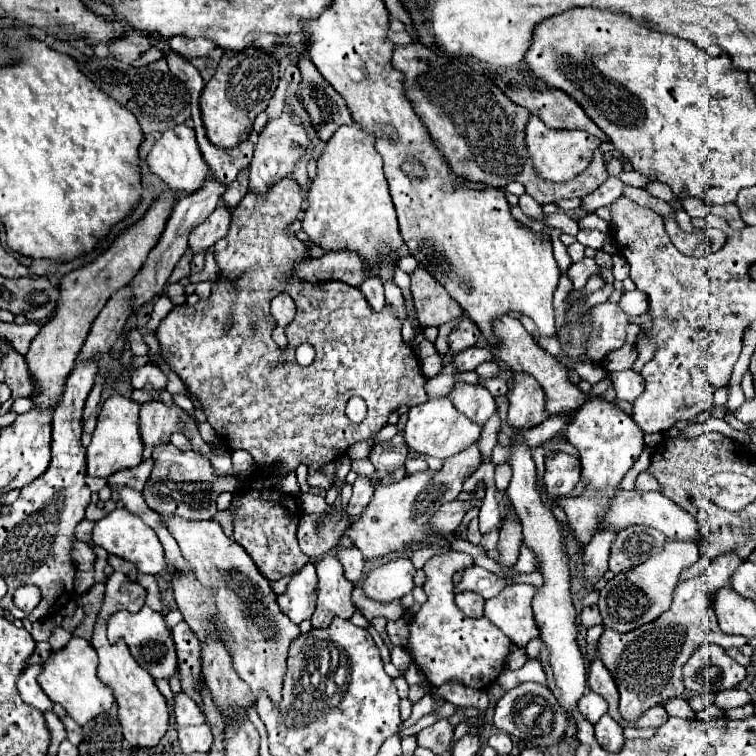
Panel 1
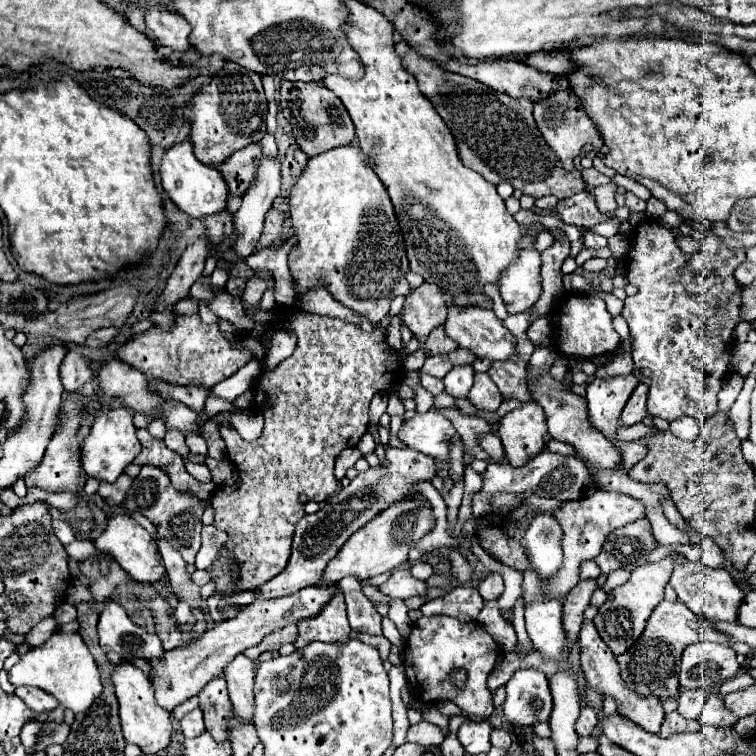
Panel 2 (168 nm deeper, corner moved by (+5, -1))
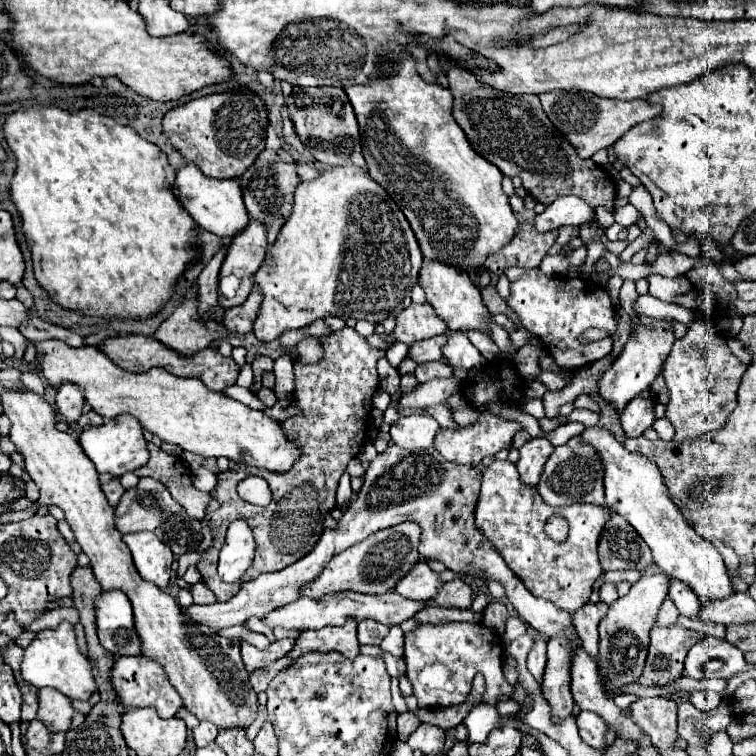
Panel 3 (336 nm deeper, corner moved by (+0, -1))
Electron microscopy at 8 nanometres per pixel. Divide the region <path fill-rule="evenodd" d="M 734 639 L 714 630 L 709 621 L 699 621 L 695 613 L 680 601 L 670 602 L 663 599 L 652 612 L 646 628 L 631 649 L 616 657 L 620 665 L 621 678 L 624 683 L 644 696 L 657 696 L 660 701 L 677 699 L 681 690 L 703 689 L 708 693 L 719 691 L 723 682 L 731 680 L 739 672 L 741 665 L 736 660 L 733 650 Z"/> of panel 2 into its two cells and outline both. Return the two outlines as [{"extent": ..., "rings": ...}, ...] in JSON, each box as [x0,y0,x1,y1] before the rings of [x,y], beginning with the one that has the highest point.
[{"extent":[616,599,735,701],"rings":[[[663,599],[658,606],[652,612],[646,628],[642,632],[631,649],[625,651],[625,654],[621,654],[616,657],[618,664],[620,665],[621,678],[624,683],[631,687],[632,690],[636,690],[637,694],[644,696],[657,696],[660,701],[666,699],[677,699],[681,692],[679,683],[679,672],[681,656],[684,653],[684,649],[695,642],[713,642],[718,644],[724,644],[724,646],[733,647],[735,644],[734,639],[730,636],[725,636],[721,632],[714,630],[709,621],[699,621],[696,619],[695,613],[688,609],[686,605],[680,601],[670,602],[667,599]]]},{"extent":[679,642,741,691],"rings":[[[695,642],[684,649],[681,656],[679,683],[682,690],[703,689],[719,691],[723,682],[731,680],[741,665],[732,647],[713,642]]]}]

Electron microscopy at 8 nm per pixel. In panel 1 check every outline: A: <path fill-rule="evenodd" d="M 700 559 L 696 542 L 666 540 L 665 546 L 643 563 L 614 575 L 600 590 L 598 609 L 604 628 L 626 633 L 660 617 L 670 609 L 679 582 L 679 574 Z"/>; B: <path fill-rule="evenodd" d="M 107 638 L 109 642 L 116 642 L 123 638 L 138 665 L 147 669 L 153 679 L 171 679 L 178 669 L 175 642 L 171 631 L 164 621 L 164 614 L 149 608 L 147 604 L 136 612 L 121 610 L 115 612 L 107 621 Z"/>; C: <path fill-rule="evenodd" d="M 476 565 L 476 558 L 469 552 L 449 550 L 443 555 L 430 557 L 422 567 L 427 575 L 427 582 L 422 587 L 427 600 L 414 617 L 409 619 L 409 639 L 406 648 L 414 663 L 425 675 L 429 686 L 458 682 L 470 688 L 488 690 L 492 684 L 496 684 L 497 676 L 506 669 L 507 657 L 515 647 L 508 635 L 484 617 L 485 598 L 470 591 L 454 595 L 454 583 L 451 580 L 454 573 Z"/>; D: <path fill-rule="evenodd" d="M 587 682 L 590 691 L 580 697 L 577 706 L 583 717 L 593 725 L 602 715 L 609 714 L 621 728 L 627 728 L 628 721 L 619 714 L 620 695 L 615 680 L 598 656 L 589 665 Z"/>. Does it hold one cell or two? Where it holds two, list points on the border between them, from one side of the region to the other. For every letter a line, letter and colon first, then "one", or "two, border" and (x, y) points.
A: one
B: one
C: two, border (454, 595), (454, 604), (465, 615), (472, 617), (483, 616)
D: two, border (590, 691), (596, 692), (607, 703), (608, 713)

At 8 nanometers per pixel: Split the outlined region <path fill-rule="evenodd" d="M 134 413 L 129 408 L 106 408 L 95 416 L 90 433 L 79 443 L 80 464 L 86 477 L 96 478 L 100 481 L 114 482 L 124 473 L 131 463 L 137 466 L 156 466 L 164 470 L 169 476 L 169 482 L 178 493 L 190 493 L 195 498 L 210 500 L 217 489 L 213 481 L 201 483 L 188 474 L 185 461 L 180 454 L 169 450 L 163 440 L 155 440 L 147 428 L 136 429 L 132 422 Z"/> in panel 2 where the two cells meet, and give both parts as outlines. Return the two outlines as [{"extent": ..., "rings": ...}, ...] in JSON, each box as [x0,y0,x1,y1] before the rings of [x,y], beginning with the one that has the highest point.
[{"extent":[79,408,142,482],"rings":[[[106,408],[95,416],[90,433],[79,443],[80,464],[86,477],[100,481],[114,482],[124,470],[139,456],[142,447],[137,437],[137,429],[132,422],[134,413],[129,408]]]},{"extent":[133,428,217,500],"rings":[[[147,428],[137,429],[142,450],[133,461],[137,466],[156,466],[169,476],[169,482],[178,493],[190,493],[195,498],[210,500],[217,489],[213,481],[201,483],[188,474],[185,461],[180,454],[169,450],[163,440],[155,440]]]}]

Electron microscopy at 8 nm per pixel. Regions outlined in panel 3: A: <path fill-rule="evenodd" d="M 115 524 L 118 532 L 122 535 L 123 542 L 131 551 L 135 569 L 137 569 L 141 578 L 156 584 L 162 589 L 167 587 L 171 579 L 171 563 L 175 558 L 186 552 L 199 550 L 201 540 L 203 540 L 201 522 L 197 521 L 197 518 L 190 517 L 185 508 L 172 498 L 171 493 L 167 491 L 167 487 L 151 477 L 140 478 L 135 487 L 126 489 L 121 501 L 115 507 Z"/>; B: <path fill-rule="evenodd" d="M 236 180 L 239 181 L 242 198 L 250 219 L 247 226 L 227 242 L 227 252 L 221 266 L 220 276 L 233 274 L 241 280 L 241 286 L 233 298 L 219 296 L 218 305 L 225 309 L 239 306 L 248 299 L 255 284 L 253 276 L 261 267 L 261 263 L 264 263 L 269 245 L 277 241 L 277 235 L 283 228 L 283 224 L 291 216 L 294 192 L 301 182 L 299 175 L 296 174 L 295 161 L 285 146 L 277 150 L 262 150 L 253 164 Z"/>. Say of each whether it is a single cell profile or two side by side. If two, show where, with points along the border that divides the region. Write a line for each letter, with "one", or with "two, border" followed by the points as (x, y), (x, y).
A: two, border (122, 535), (133, 531), (152, 531), (172, 551), (175, 557)
B: two, border (250, 217), (255, 217), (266, 225), (266, 238), (270, 244)

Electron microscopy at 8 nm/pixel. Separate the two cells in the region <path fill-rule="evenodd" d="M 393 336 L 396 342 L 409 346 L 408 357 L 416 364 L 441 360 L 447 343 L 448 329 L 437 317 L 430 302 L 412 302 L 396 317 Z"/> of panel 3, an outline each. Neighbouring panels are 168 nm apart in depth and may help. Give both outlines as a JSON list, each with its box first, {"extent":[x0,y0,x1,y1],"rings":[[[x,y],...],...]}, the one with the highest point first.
[{"extent":[393,301,448,347],"rings":[[[428,301],[424,304],[412,302],[396,317],[396,321],[393,336],[396,342],[403,342],[409,347],[415,342],[448,332],[445,322],[437,317]]]},{"extent":[408,332,448,364],"rings":[[[448,332],[415,342],[408,349],[408,357],[416,364],[441,360],[444,357],[443,348],[447,343]]]}]

